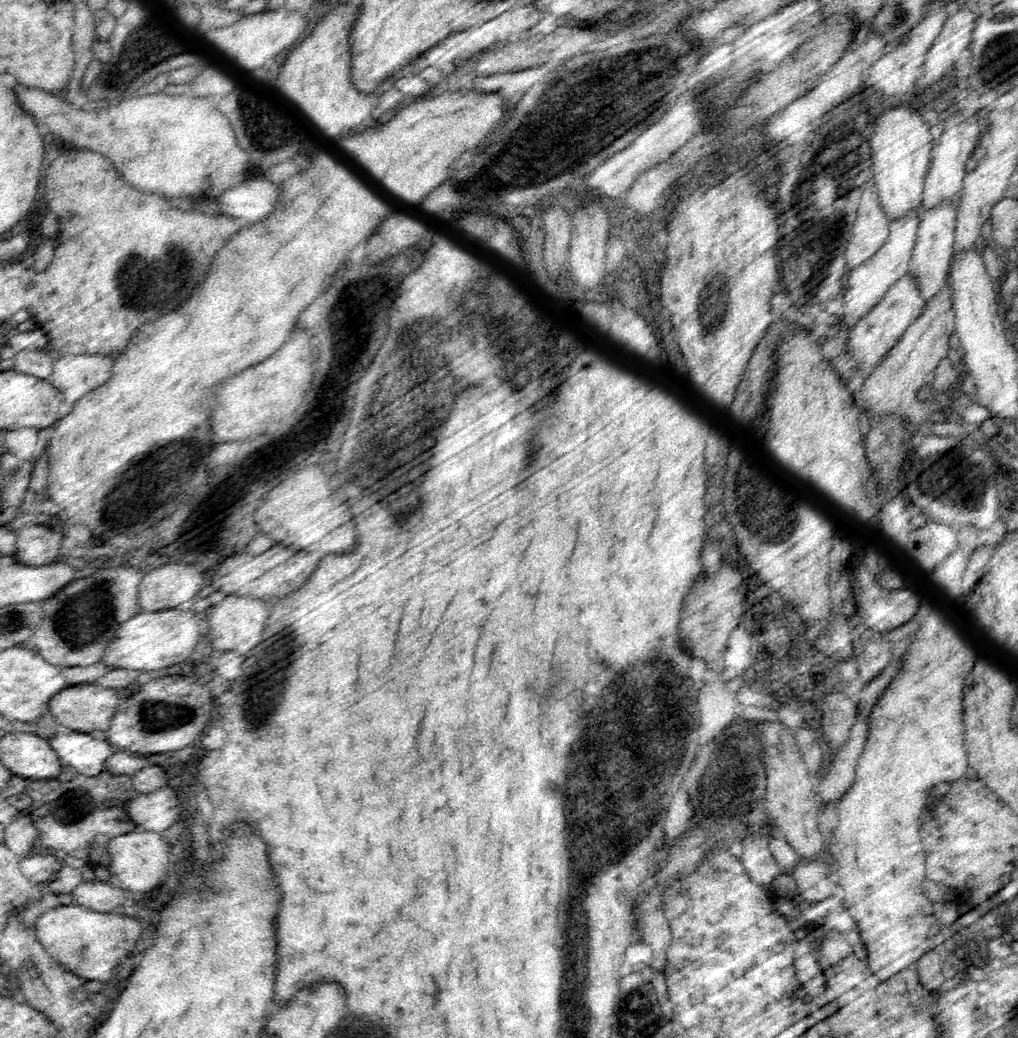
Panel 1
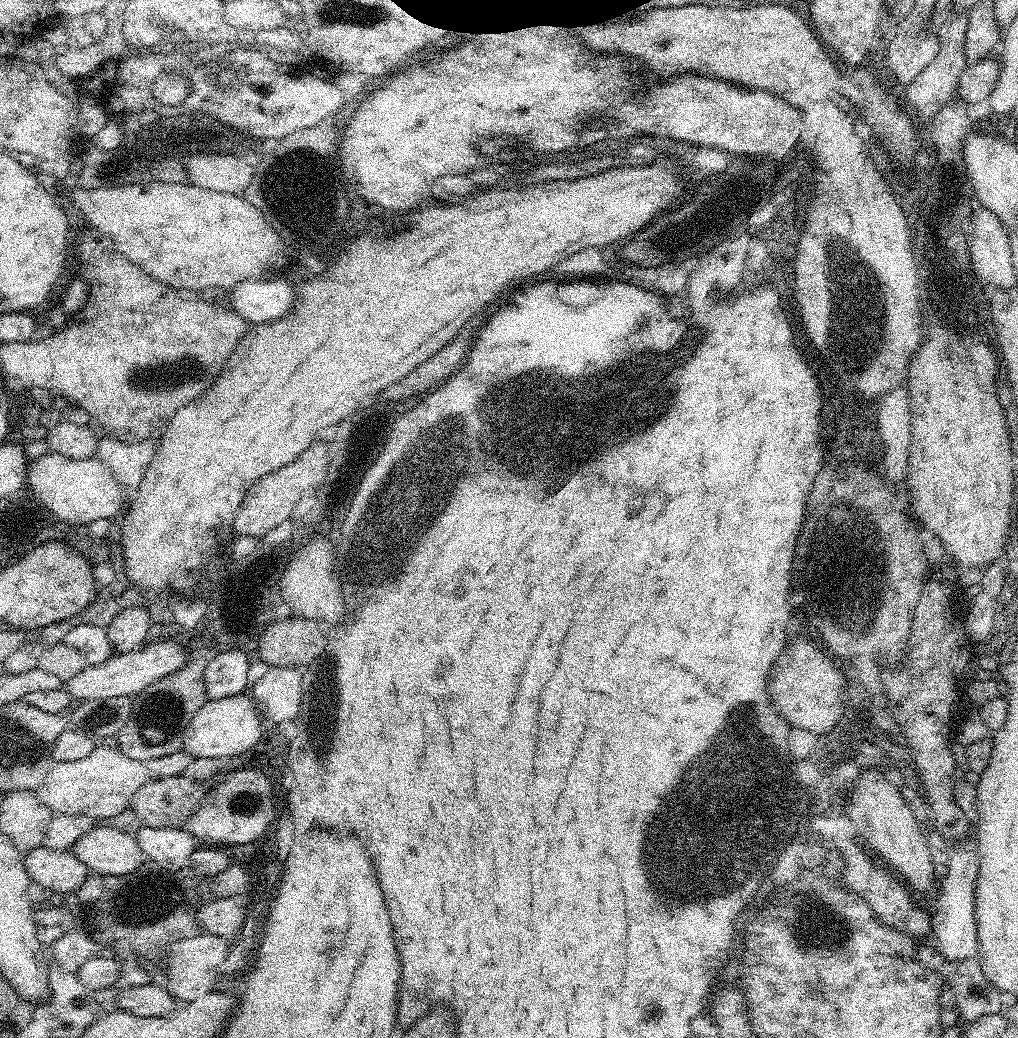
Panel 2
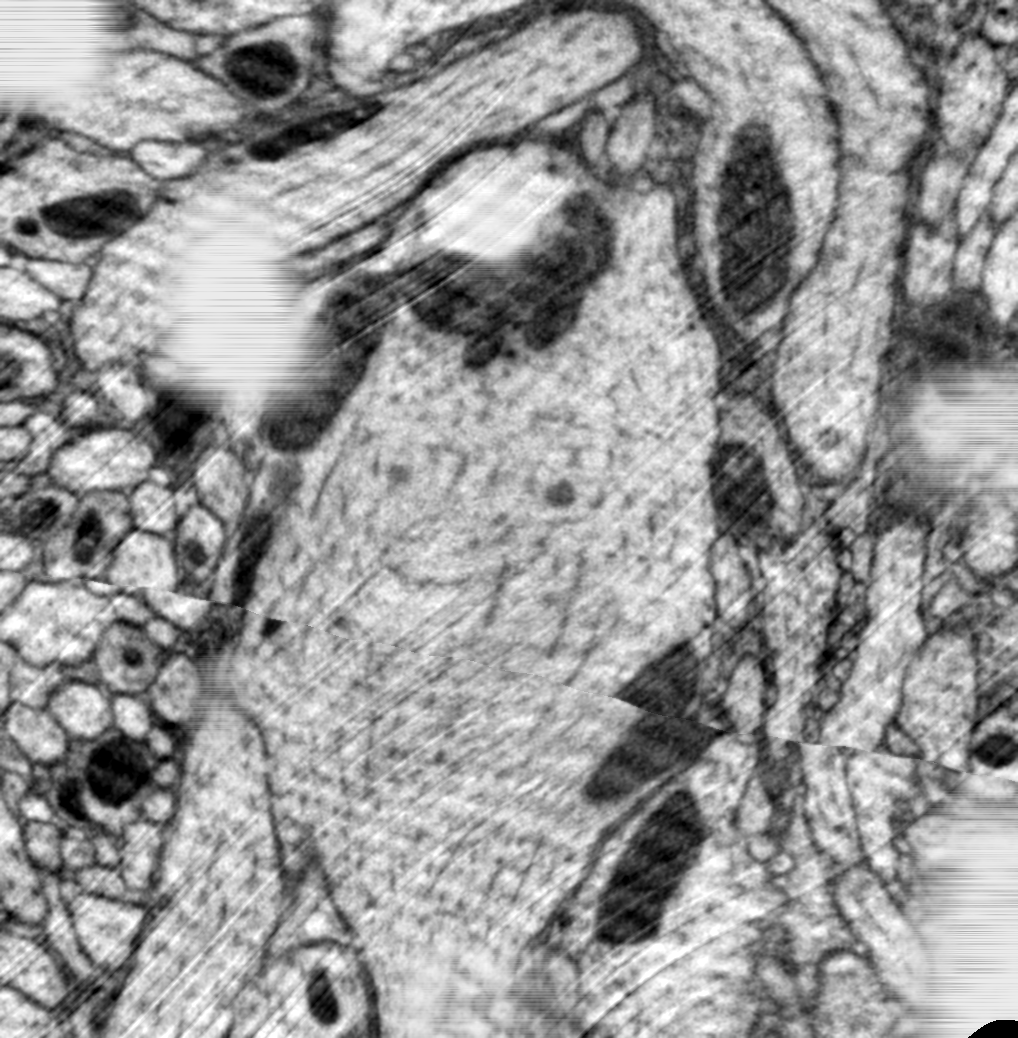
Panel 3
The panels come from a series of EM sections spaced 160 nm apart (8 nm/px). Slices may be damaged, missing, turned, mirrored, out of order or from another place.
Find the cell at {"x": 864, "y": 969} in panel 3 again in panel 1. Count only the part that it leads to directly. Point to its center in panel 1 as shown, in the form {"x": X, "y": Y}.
{"x": 866, "y": 1018}

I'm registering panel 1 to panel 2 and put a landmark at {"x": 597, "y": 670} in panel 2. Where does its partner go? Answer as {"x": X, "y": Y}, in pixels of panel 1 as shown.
{"x": 556, "y": 574}

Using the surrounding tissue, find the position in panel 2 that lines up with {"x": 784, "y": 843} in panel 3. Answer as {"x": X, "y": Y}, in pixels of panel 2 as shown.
{"x": 939, "y": 910}

